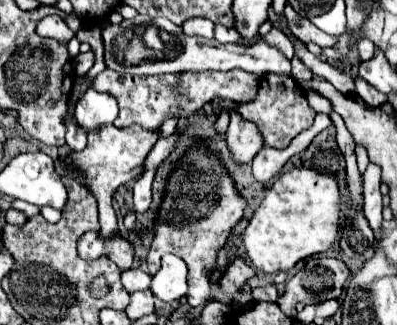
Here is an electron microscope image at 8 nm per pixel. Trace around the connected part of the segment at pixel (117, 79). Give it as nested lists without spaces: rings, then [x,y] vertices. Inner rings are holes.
[[[111,69],[101,71],[93,79],[93,89],[101,89],[113,93],[119,101],[119,117],[115,119],[115,127],[141,125],[145,129],[159,129],[169,117],[187,119],[197,113],[205,103],[213,99],[225,99],[233,103],[251,101],[257,93],[259,77],[241,69],[233,69],[227,73],[221,71],[205,71],[205,73],[173,73],[173,75],[155,75],[155,77],[135,77],[113,73]]]

